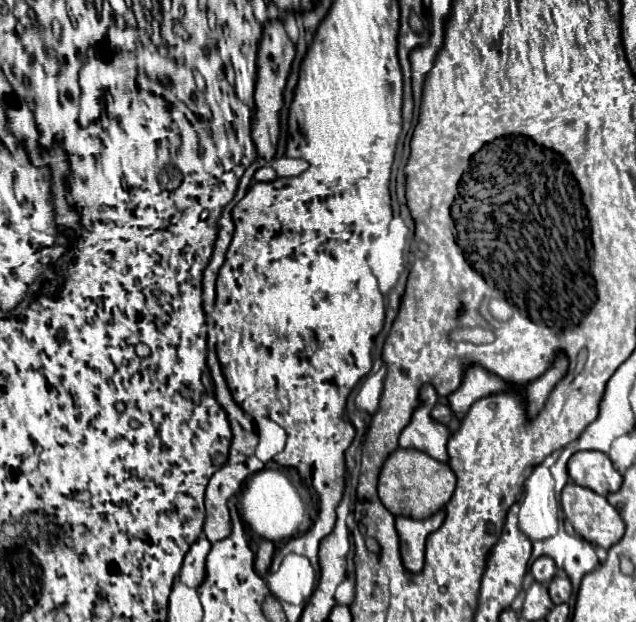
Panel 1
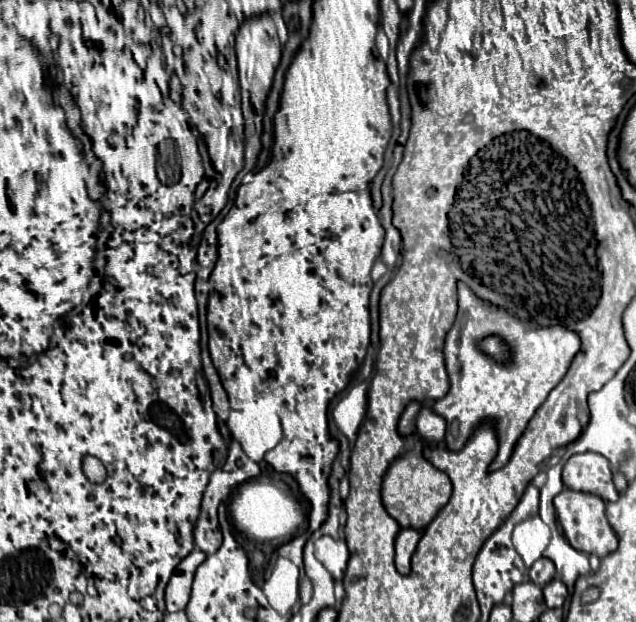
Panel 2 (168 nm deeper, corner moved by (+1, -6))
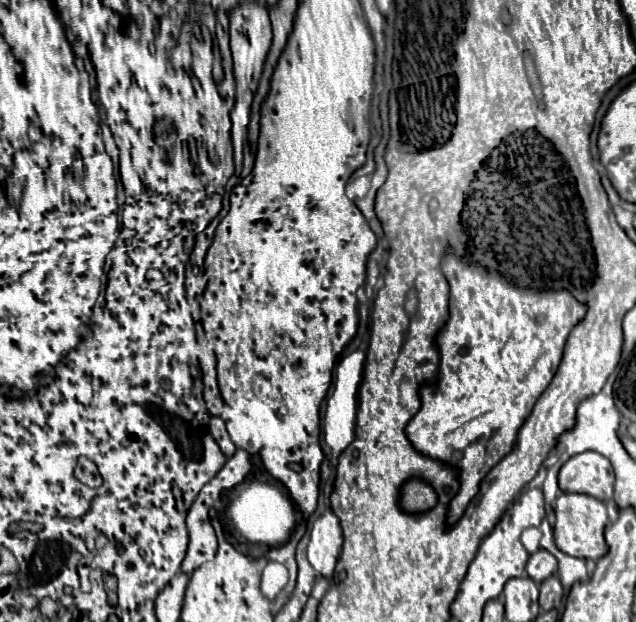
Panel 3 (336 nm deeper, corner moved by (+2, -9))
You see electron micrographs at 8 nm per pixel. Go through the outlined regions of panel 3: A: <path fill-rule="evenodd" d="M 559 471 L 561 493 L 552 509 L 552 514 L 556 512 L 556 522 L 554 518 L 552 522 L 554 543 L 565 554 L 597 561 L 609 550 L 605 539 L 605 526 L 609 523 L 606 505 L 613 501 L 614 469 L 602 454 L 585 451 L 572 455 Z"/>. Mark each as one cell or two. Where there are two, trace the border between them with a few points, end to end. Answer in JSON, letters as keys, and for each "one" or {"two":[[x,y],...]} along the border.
{"A":{"two":[[561,493],[579,492],[592,495],[606,503]]}}

